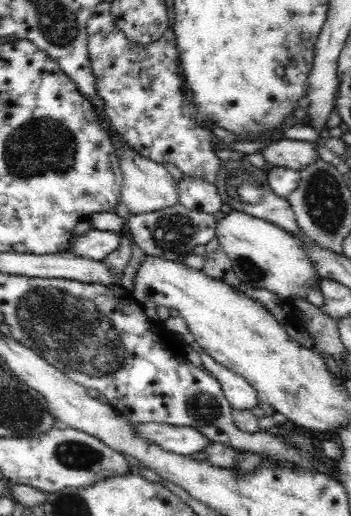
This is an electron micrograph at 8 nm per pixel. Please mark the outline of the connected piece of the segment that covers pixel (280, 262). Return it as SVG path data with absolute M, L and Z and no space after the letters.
M225 209L225 215L216 219L214 236L230 259L234 273L240 281L257 290L270 290L284 298L302 299L317 277L316 269L302 250L296 236L278 226L236 210Z

